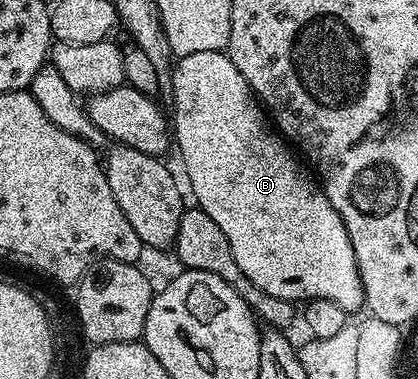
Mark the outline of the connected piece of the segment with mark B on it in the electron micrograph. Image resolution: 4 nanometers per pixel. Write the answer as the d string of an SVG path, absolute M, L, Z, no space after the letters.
M196 51L196 55L177 58L176 64L178 66L174 69L172 137L176 142L176 149L178 145L179 155L182 156L182 165L186 168L186 181L190 184L195 199L198 200L195 201L197 208L202 209L208 215L208 219L212 219L212 223L220 227L220 231L224 231L224 239L228 239L228 247L232 247L232 259L236 259L240 271L244 271L244 275L248 275L248 279L252 279L252 283L256 283L260 291L268 291L268 295L276 295L276 299L295 303L305 303L312 299L332 299L332 303L340 303L340 307L344 307L347 311L358 308L361 310L364 305L362 280L356 267L356 255L352 251L352 239L348 237L348 231L344 227L344 219L340 219L336 207L332 207L332 203L326 198L326 192L322 190L321 184L302 170L303 162L290 157L291 146L268 124L263 106L248 87L244 75L236 71L236 63L232 63L229 55L222 51Z

